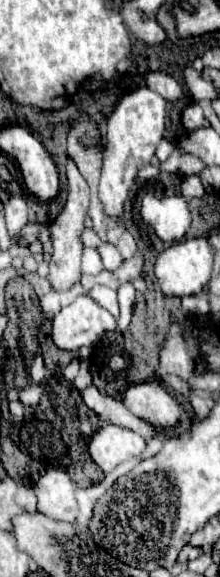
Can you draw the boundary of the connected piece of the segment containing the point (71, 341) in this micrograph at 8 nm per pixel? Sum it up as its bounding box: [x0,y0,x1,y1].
[51,296,117,352]

